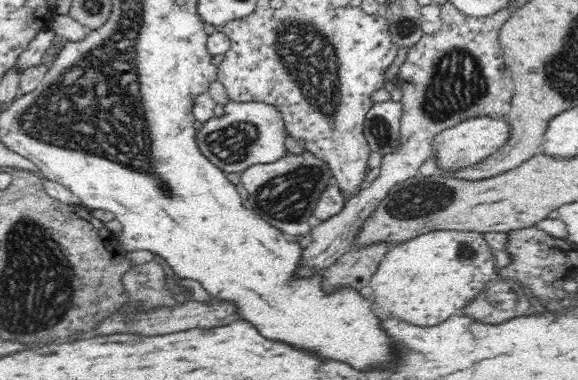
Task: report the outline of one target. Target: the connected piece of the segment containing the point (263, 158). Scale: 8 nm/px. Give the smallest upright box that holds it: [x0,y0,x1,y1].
[195,100,288,173]

